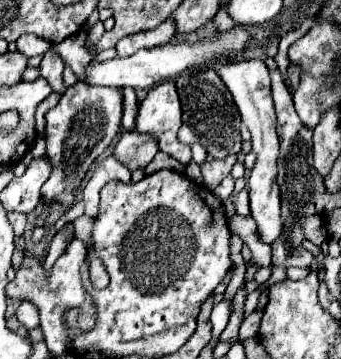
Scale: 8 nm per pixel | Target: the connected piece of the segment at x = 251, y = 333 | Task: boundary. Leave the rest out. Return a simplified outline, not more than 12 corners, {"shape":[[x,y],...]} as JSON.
{"shape":[[262,310],[247,316],[239,328],[240,340],[256,337]]}

